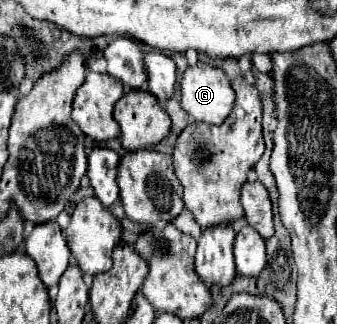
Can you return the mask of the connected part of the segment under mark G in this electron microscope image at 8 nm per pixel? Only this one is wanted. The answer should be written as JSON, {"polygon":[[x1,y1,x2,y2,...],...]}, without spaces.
{"polygon":[[207,62,189,66,181,82,181,106,197,122,221,124,233,110,235,92,221,68]]}

